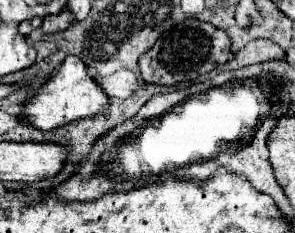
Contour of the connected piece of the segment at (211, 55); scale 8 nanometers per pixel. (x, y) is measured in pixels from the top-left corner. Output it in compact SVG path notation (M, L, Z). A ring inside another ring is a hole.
M188 18L180 22L176 28L172 28L170 32L162 34L156 40L156 44L140 56L138 64L140 64L142 80L148 84L178 84L186 80L198 80L202 74L208 74L214 68L228 62L232 52L230 46L232 42L224 30L208 22Z

